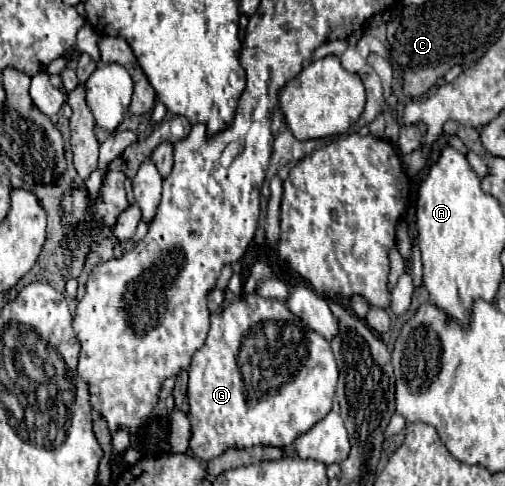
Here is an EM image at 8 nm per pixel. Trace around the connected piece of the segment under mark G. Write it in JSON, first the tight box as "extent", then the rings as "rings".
{"extent":[189,295,339,461],"rings":[[[249,295],[241,301],[227,305],[221,313],[211,315],[211,327],[205,345],[197,349],[189,365],[189,423],[191,439],[189,449],[199,461],[211,461],[231,447],[291,447],[295,439],[307,433],[321,421],[335,399],[339,369],[325,337],[309,329],[289,307],[275,299]]]}

